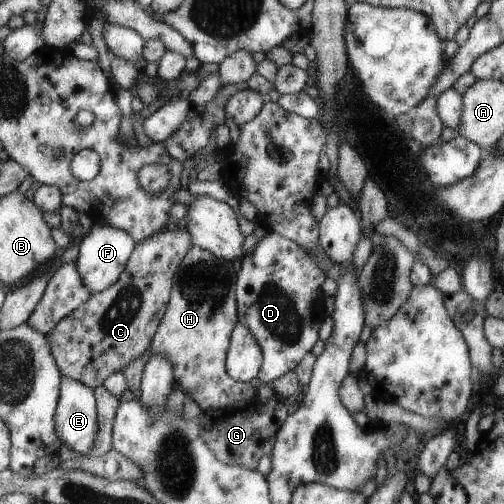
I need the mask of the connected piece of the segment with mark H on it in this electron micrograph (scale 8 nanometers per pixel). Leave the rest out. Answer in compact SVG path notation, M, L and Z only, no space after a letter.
M192 245L175 275L171 303L167 306L167 313L164 314L151 348L152 353L163 353L170 360L175 382L181 382L186 396L191 394L204 411L224 409L236 402L249 402L256 396L256 390L250 383L236 381L227 372L227 351L230 349L231 335L240 324L239 314L238 275L233 262Z

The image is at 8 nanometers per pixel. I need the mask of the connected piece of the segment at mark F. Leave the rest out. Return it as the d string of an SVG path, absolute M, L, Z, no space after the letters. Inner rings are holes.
M91 224L87 232L78 241L81 256L77 261L77 266L80 275L83 276L85 286L93 296L104 293L115 286L120 278L123 278L124 272L128 269L128 262L137 245L126 230L108 224L105 226Z

